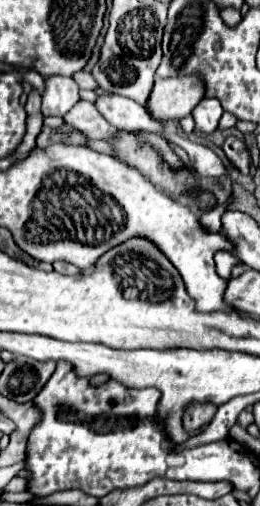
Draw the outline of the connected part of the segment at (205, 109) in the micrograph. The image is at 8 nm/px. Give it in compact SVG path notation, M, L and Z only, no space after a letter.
M203 98L193 110L195 130L203 132L203 134L211 134L213 130L217 130L221 114L223 114L223 108L221 108L221 104L217 100Z

